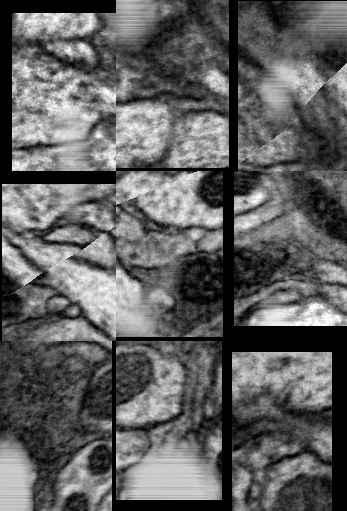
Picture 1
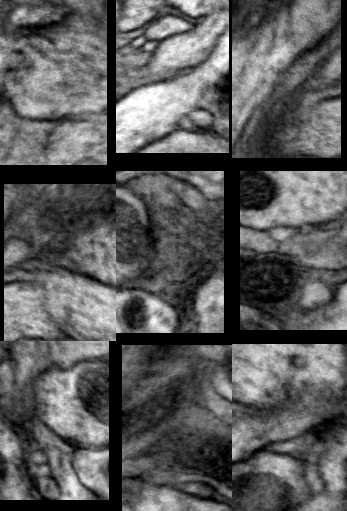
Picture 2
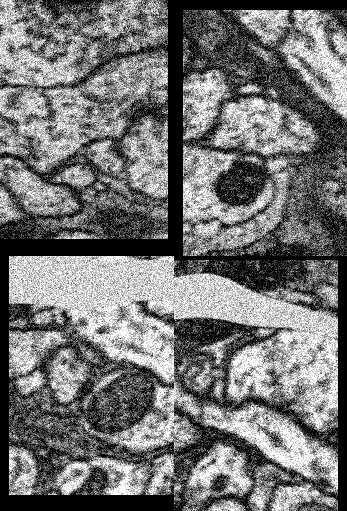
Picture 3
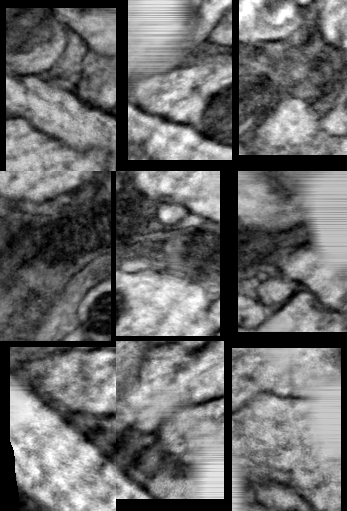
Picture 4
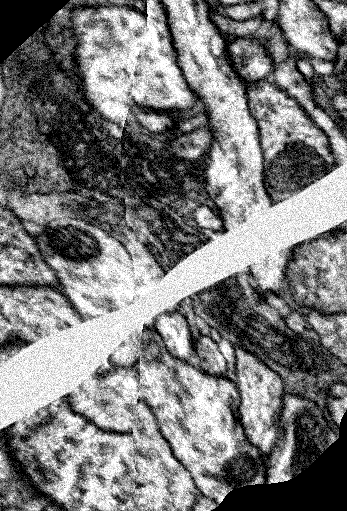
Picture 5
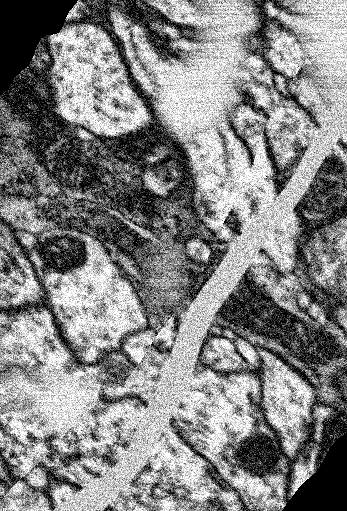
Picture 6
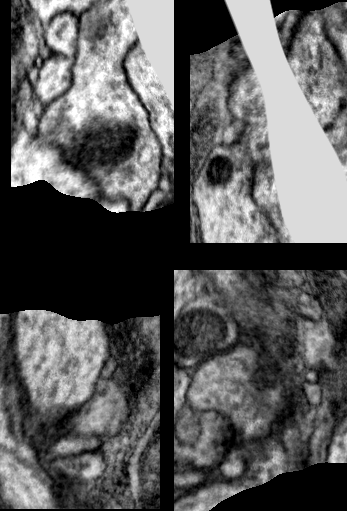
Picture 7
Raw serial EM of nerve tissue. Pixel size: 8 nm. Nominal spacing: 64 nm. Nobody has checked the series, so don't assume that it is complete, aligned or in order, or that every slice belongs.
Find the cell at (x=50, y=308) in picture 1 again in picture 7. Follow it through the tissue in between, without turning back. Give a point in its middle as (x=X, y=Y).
(x=313, y=392)

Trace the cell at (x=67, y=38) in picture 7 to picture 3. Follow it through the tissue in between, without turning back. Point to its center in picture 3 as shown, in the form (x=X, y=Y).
(x=104, y=154)

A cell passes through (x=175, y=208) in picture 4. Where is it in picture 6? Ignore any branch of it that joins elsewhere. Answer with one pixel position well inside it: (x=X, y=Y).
(x=199, y=250)

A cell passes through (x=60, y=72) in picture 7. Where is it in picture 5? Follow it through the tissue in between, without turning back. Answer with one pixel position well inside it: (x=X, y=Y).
(x=211, y=358)

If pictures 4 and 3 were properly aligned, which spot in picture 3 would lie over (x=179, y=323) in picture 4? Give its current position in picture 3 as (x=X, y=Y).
(x=161, y=142)

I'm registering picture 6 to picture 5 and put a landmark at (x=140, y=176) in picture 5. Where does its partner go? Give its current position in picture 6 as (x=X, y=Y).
(x=127, y=207)

